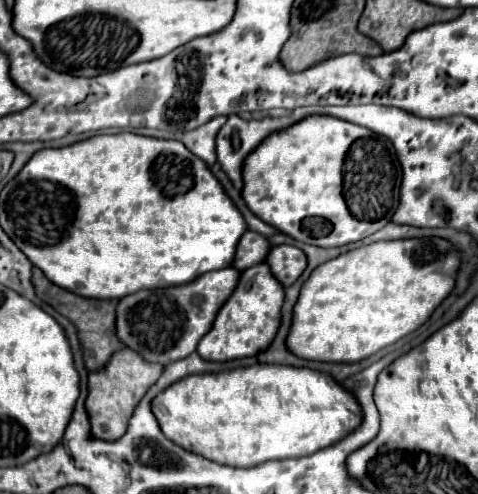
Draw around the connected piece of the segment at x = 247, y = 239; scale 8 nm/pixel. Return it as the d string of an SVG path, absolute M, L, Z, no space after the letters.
M247 231L239 245L237 245L237 253L235 253L235 261L233 267L239 271L245 271L253 265L259 265L267 259L267 251L271 251L271 243L265 235L255 233L255 231Z

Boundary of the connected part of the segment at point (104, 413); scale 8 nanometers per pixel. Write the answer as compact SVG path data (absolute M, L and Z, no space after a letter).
M121 349L117 351L103 371L89 375L89 395L85 401L85 409L89 413L91 421L91 433L105 441L121 439L127 431L127 423L131 419L131 411L139 405L139 399L149 391L151 385L157 383L159 375L163 373L163 365L147 363L145 359L139 359L135 351Z

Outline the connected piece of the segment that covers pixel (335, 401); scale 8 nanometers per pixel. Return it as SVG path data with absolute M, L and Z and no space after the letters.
M255 363L251 367L191 375L153 401L161 431L175 445L221 465L255 467L267 461L313 455L363 423L363 411L329 373L305 367Z

